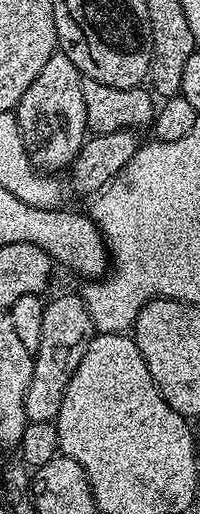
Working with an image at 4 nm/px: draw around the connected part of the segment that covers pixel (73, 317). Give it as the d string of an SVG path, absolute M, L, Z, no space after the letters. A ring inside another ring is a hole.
M66 292L55 300L45 301L44 322L40 326L40 344L34 356L32 382L24 398L24 410L29 423L54 422L58 419L60 402L66 393L68 382L80 366L80 358L86 353L86 343L95 335L96 329L88 314L88 306L81 295Z

